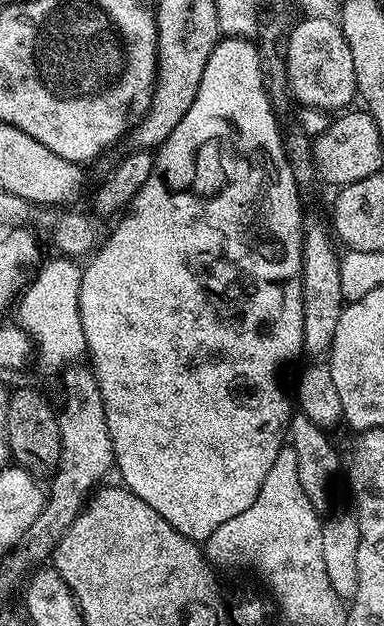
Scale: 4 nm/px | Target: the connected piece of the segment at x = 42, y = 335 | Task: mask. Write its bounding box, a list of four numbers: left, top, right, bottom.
[18,256,83,370]

